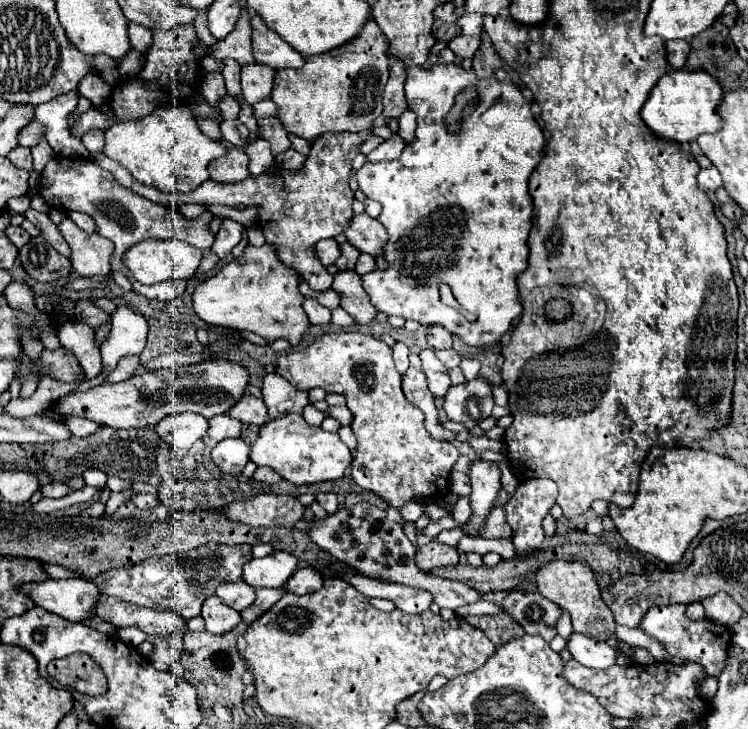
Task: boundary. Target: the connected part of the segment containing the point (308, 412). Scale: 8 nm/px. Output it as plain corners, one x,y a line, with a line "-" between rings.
309,405
309,407
305,407
305,421
307,421
309,425
313,425
313,427
319,427
323,419
325,419
325,413
321,413
321,411
317,411
317,409
313,407
313,405

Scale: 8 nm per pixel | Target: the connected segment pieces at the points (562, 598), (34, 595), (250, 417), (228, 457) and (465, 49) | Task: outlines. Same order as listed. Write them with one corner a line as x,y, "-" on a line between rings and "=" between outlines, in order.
551,561
537,571
537,589
543,597
551,599
561,609
569,611
571,621
573,621
573,629
577,633
581,633
585,637
601,639
601,641
611,639
615,635
613,613
609,611
609,607
601,599
601,591
599,591
599,585
595,581
595,575
593,575
593,569
589,563
=
47,579
43,583
27,583
23,591
39,607
71,623
81,623
93,617
99,599
97,587
83,579
=
245,395
237,405
233,405
227,413
231,419
237,419
241,423
253,423
263,425
267,421
267,407
263,399
255,399
251,395
=
223,439
213,449
213,463
229,475
241,475
249,461
249,447
243,439
=
457,35
457,37
453,37
449,41
449,49
455,55
463,57
463,59
473,57
473,53
477,51
477,47
479,47
479,37
475,37
475,35
473,37
469,37
469,35

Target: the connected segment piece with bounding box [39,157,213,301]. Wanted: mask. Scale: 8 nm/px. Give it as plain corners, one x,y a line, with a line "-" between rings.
53,157
41,173
39,195
53,209
81,211
81,213
91,215
97,223
97,233
105,235
115,245
115,251
111,257
111,271
123,273
131,281
133,289
139,295
145,295
147,299
159,299
159,301
175,299
177,295
181,295
185,291
187,283
169,279
169,281
161,281
157,285
143,285
137,279
133,279
133,275
129,275
129,269
121,263
123,253
133,243
137,243
141,239
179,239
179,241
185,241
185,243
199,247
203,251
207,251
213,245
213,235
209,233
209,221
213,219
213,215
209,211
205,211
197,219
185,219
179,211
173,211
165,205
153,203
153,201
133,193
131,189
125,189
123,185
119,185
115,181
115,177
109,171
95,165
91,159

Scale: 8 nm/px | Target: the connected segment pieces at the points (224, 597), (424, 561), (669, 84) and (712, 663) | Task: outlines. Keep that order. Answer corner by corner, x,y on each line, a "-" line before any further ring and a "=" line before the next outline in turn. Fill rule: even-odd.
227,583
217,587
217,597
221,597
221,601
225,601
229,607
233,607
235,611
243,611
247,607
251,607
251,603
255,601
255,591
253,587
249,587
247,583
=
431,541
417,549
415,563
421,571
429,573
435,567
453,567
459,563
459,553
455,547
443,545
439,541
=
669,69
651,89
649,99
641,109
641,117
657,137
677,143
691,143
703,133
717,133
721,129
723,119
717,113
721,101
723,87
711,73
703,69
=
669,605
669,607
653,607
653,611
649,611
649,615
645,615
645,621
641,621
641,629
653,637
657,637
663,647
679,659
687,659
693,663
699,663
703,667
703,671
707,675
719,677
721,671
727,665
727,649
731,643
731,633
727,627
713,623
709,619
701,619
701,621
691,621
685,615
685,607
683,605

